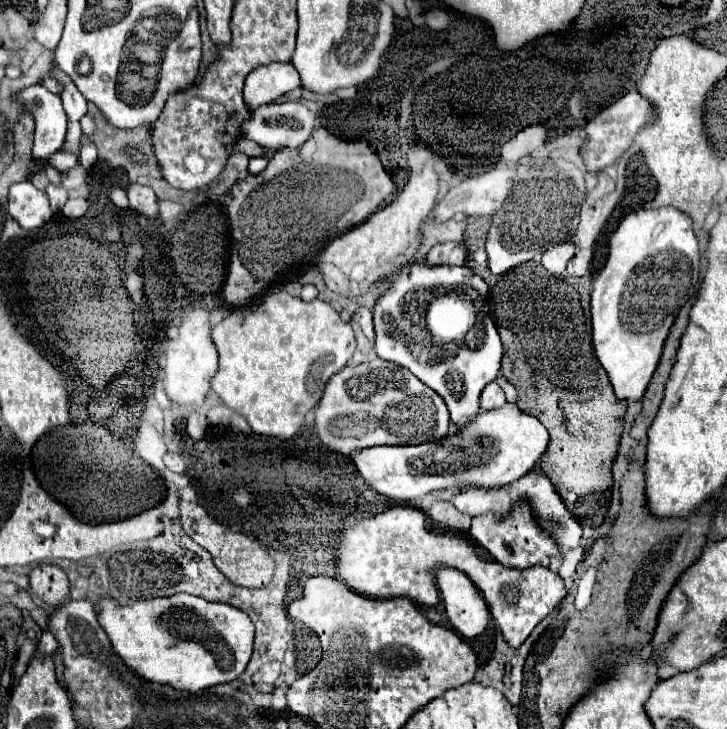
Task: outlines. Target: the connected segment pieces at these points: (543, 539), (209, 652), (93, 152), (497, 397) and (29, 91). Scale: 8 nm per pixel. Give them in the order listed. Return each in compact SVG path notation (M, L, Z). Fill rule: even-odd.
M519 501L519 505L513 505L511 511L503 519L497 519L491 513L473 517L469 533L495 557L495 561L499 561L505 567L513 567L513 569L527 569L533 565L549 567L551 557L563 555L559 549L559 543L541 529L527 501Z
M179 593L173 597L155 597L149 601L137 601L131 605L117 605L111 599L101 599L97 611L101 627L107 631L115 653L127 661L127 665L147 681L167 683L179 691L197 693L211 685L231 683L235 681L247 667L253 651L253 635L255 627L247 613L235 609L227 603L213 603L201 597Z
M93 143L85 145L80 150L80 164L87 170L91 169L97 162L98 152L96 148L93 148Z
M495 381L489 383L489 385L481 391L479 405L481 405L483 411L487 411L487 409L495 409L495 407L499 407L499 405L503 405L503 403L505 403L505 395L503 395L501 387L499 387Z
M31 85L13 93L13 99L23 105L35 119L35 159L49 159L63 147L69 119L61 99L43 85Z

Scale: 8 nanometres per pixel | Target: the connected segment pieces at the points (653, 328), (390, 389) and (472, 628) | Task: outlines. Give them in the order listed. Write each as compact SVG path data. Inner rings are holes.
M675 207L629 213L609 239L609 255L591 289L593 347L617 399L639 401L679 309L699 283L699 247L691 217Z
M373 359L335 373L315 407L315 433L321 443L339 455L375 445L415 445L447 435L449 411L445 401L423 385L409 369L385 359Z
M439 567L435 571L435 585L443 595L451 625L463 637L475 637L485 631L489 623L487 603L463 571Z

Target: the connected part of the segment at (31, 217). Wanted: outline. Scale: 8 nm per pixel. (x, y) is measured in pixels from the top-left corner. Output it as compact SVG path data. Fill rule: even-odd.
M21 181L11 185L7 213L23 229L37 229L51 219L51 209L45 191L37 189L31 181Z

